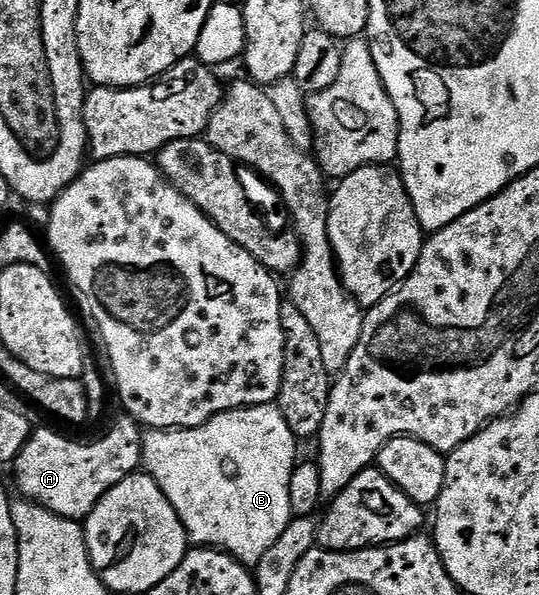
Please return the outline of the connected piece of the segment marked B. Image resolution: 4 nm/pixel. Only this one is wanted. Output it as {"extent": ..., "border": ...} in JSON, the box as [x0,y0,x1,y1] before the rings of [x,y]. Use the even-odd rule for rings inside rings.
{"extent":[141,404,299,567],"border":[[[276,404],[246,405],[237,409],[227,409],[223,413],[214,413],[208,421],[202,425],[196,425],[194,429],[149,429],[141,439],[141,465],[144,472],[153,477],[155,483],[159,483],[159,487],[163,491],[163,495],[167,495],[171,507],[175,507],[185,532],[194,546],[223,549],[232,557],[237,558],[242,565],[255,567],[264,552],[267,551],[267,547],[271,547],[271,543],[275,543],[275,539],[279,539],[279,535],[283,535],[283,531],[295,516],[291,507],[291,487],[289,484],[291,483],[293,466],[299,460],[297,445],[299,445],[298,438],[293,436],[287,419],[283,419],[281,410],[277,408]]]}

